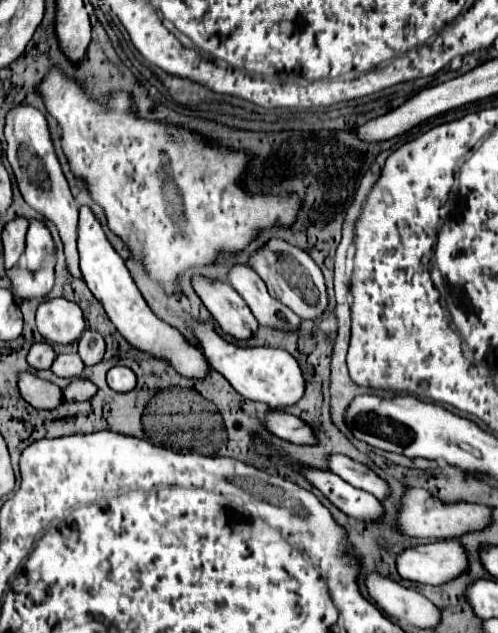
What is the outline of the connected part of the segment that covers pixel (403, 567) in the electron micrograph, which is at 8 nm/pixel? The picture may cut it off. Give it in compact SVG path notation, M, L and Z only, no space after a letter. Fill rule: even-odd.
M429 542L403 550L395 568L401 578L417 584L443 584L467 568L467 556L457 542Z

